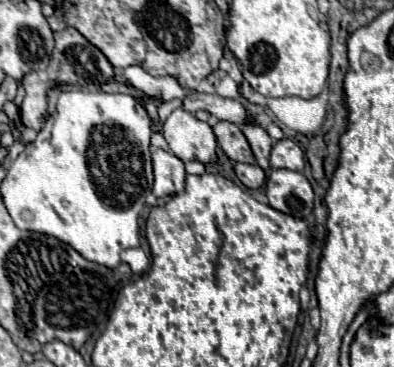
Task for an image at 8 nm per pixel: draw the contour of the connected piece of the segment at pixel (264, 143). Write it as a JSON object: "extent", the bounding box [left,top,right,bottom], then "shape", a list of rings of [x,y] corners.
{"extent":[241,121,273,171],"shape":[[[247,121],[241,125],[241,131],[243,135],[247,137],[251,149],[253,149],[253,155],[257,159],[257,165],[263,167],[263,171],[269,171],[269,151],[271,151],[271,145],[273,145],[273,139],[267,135],[267,131],[257,125],[255,121]]]}

